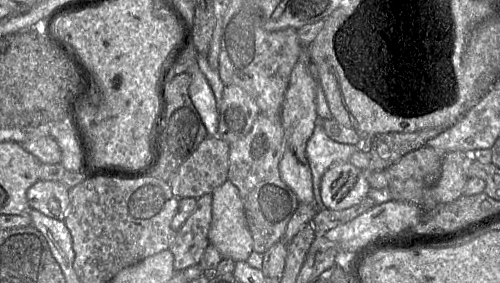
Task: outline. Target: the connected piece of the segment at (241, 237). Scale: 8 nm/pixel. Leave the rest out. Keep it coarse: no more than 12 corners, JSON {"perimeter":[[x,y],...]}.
{"perimeter":[[239,190],[213,191],[209,244],[246,261],[253,238]]}

